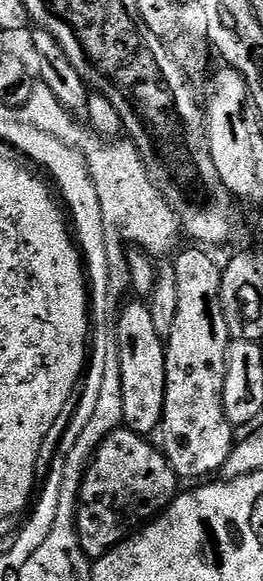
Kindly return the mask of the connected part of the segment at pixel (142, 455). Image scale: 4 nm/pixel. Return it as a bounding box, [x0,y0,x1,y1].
[76,427,176,559]

